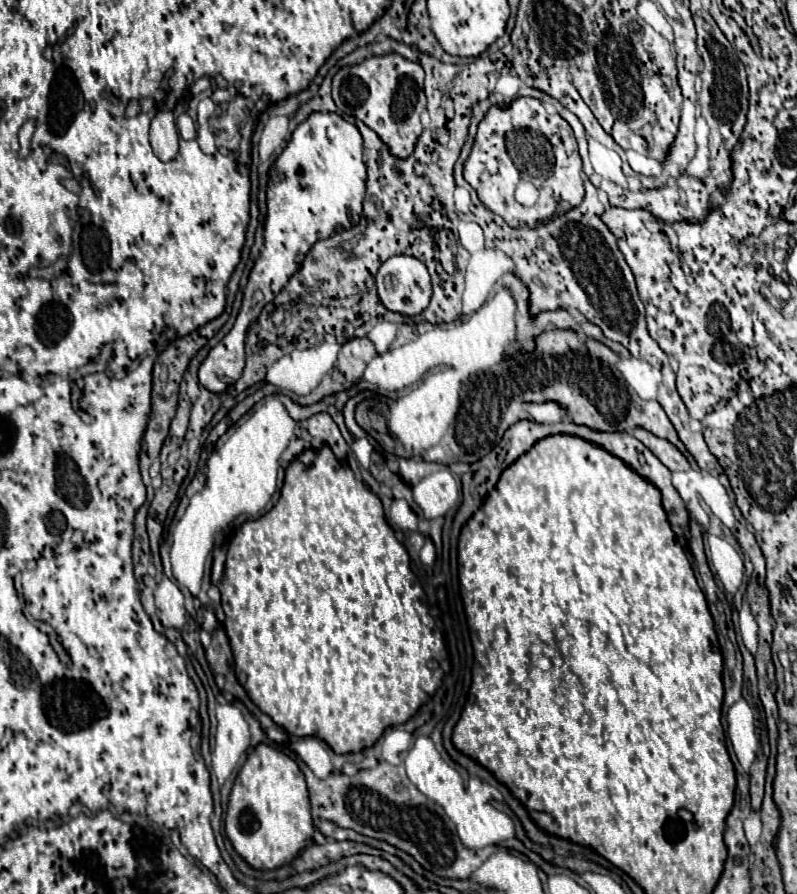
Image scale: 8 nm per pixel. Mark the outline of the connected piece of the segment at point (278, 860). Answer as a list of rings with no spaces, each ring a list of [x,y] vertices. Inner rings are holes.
[[[266,743],[252,747],[232,785],[224,829],[234,849],[256,869],[276,869],[296,857],[312,839],[308,789],[296,761]]]

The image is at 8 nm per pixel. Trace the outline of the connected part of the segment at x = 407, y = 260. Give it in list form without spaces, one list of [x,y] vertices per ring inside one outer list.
[[[396,255],[382,263],[376,275],[376,287],[378,297],[390,311],[398,311],[402,315],[418,315],[430,301],[432,287],[430,287],[430,275],[422,261],[408,257],[408,255]]]

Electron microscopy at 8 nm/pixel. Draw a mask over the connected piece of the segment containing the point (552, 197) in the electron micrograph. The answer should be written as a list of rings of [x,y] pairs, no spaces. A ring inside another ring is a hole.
[[[518,97],[508,107],[492,105],[484,119],[478,123],[478,133],[474,139],[474,147],[464,163],[464,179],[476,189],[480,201],[500,215],[510,227],[530,225],[536,227],[538,223],[544,223],[552,215],[560,215],[572,207],[576,207],[584,199],[584,181],[582,181],[582,159],[578,155],[578,145],[572,133],[572,127],[560,117],[550,115],[540,99],[534,97]],[[518,177],[530,179],[540,189],[540,199],[534,205],[534,209],[526,209],[514,201],[514,189],[518,185]]]

